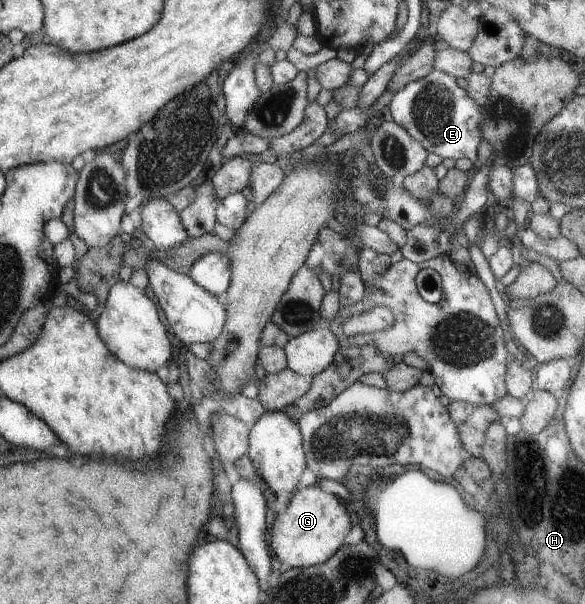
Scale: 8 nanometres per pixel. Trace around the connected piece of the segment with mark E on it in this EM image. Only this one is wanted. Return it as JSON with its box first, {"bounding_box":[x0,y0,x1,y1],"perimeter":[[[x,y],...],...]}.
{"bounding_box":[388,70,484,163],"perimeter":[[[431,70],[425,77],[409,81],[393,94],[388,104],[389,115],[396,124],[406,128],[427,153],[454,160],[465,158],[473,163],[484,118],[484,112],[479,113],[473,100],[455,85],[455,77],[442,70]]]}

